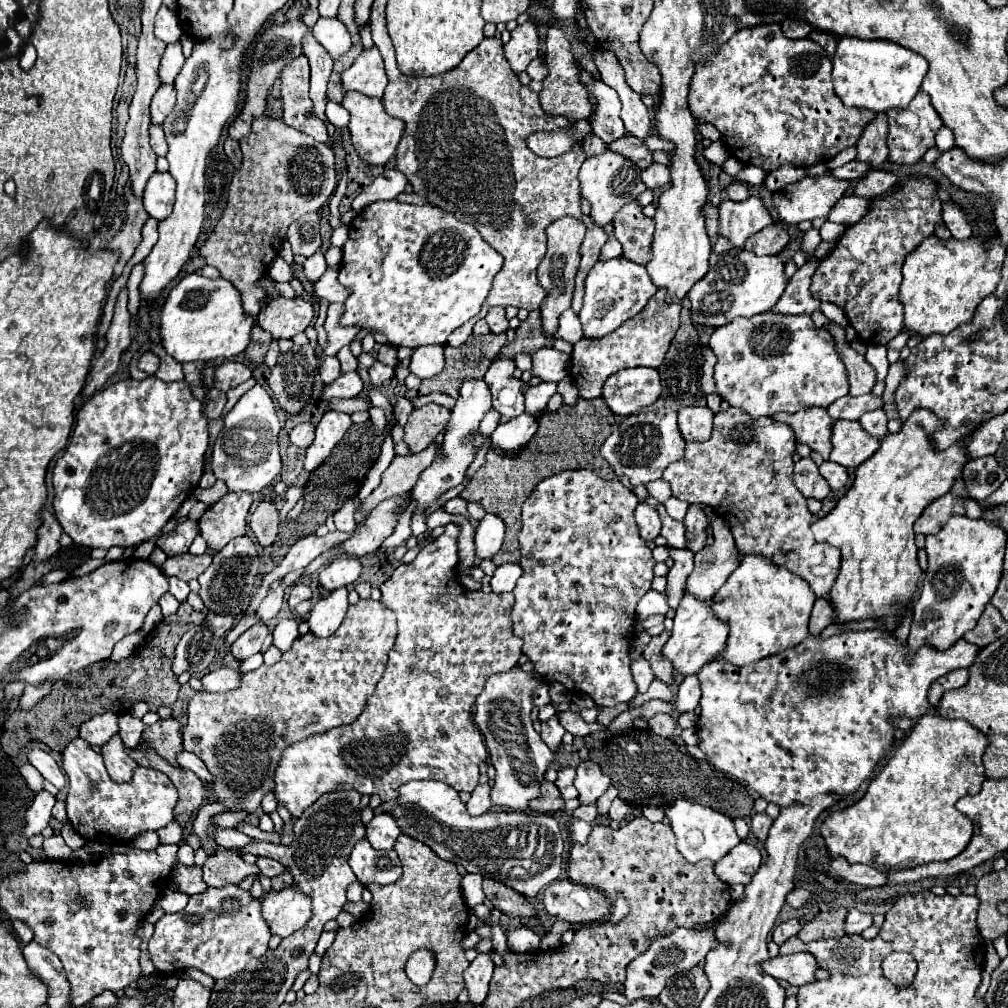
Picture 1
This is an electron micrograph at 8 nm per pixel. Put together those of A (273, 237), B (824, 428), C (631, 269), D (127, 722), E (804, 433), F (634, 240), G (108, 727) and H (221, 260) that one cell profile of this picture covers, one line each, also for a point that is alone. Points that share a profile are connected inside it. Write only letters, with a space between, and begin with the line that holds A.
A H
B E
C
D
F
G

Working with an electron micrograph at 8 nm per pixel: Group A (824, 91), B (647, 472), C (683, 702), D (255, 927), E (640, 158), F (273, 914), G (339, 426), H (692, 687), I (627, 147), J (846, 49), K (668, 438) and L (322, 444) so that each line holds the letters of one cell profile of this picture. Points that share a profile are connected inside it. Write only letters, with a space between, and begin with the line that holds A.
A
B K
C H
D
E I
F
G L
J

